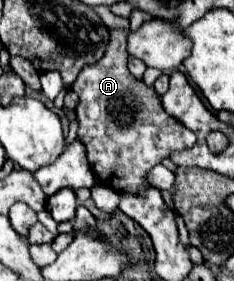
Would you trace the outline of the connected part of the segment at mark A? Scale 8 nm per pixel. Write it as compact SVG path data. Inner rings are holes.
M109 29L109 35L111 39L103 57L97 63L87 65L71 85L81 99L75 109L79 119L77 137L85 143L91 171L103 185L113 187L119 193L139 193L147 187L143 177L153 165L169 157L171 151L193 147L197 137L163 111L161 99L153 87L147 87L129 73L129 55L125 51L129 29Z

